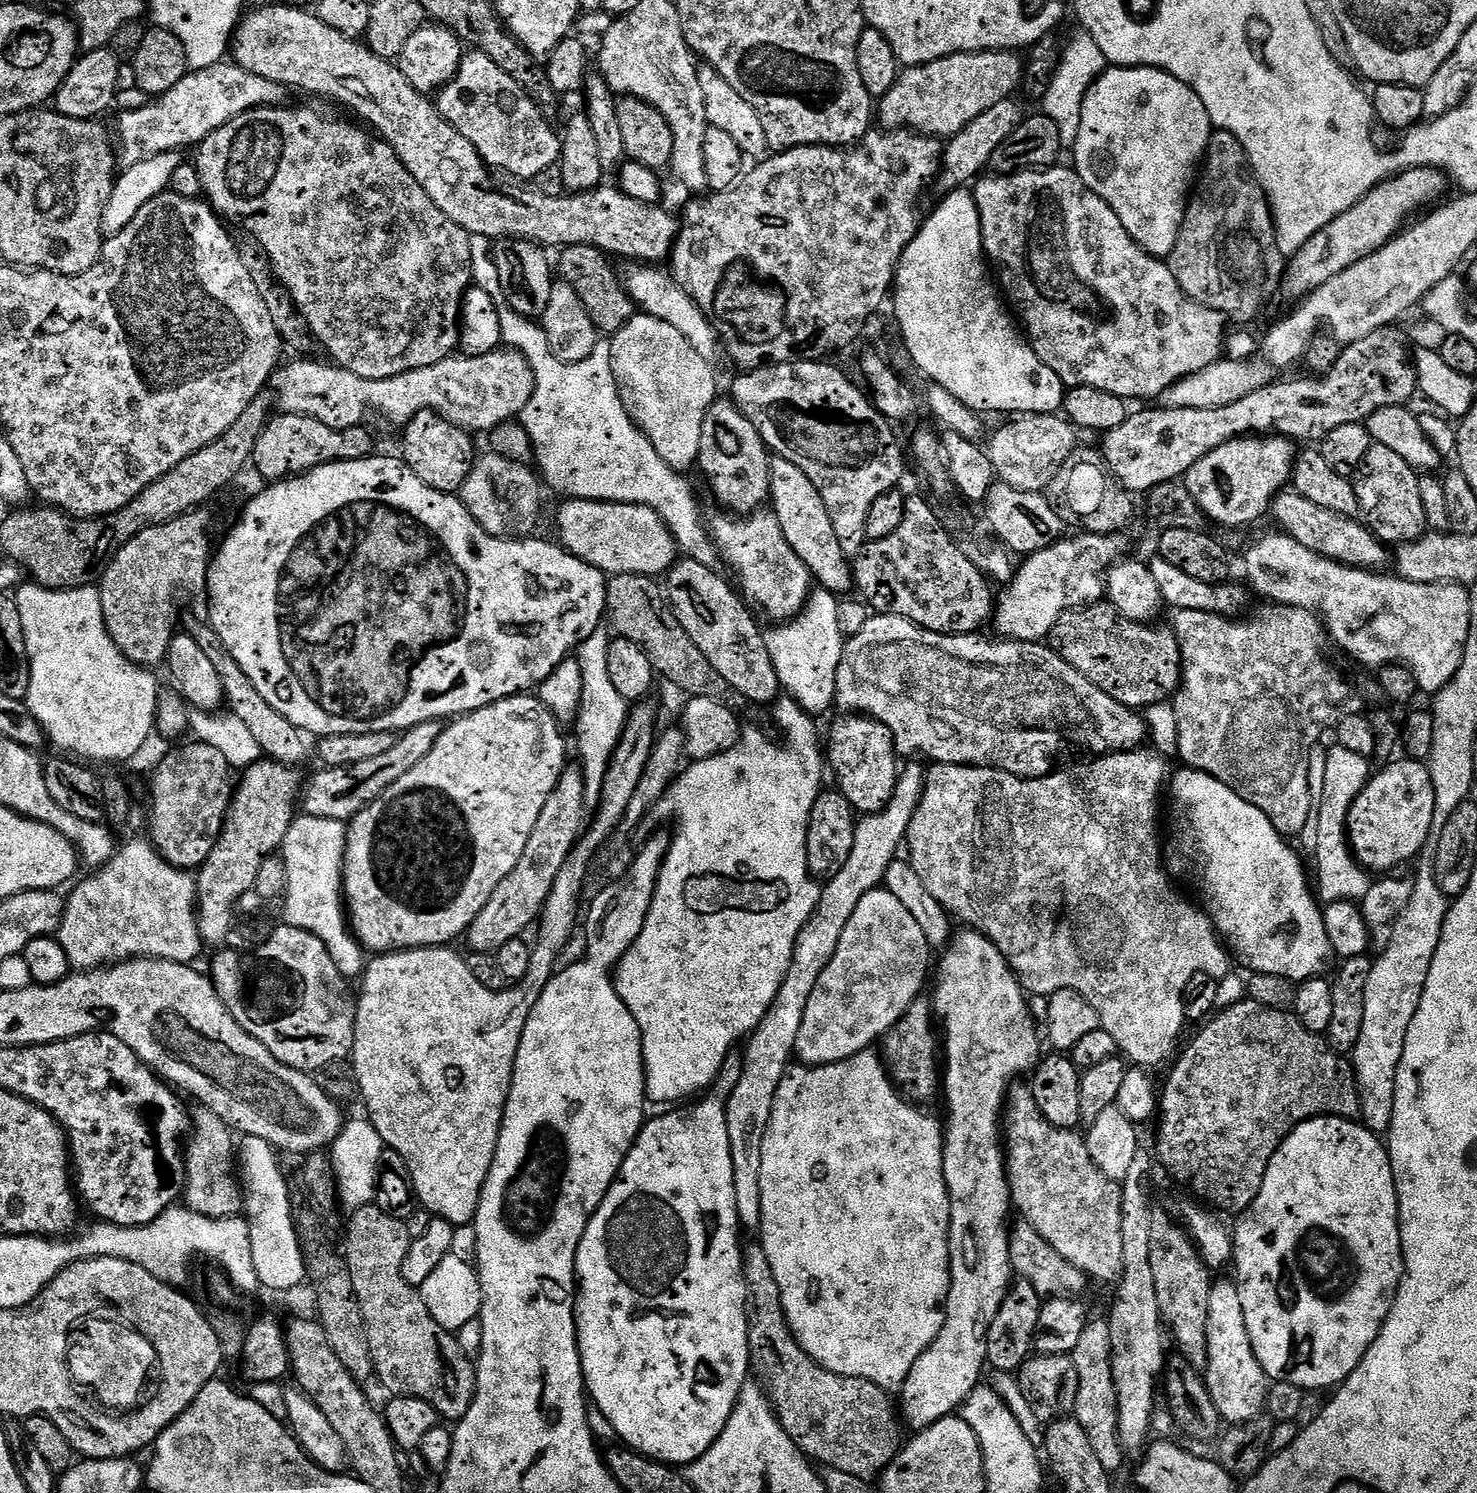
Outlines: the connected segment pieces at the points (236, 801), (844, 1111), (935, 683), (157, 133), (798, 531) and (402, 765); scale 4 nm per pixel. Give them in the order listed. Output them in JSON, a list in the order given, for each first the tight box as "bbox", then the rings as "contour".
[{"bbox":[196,758,302,939],"contour":[[[263,758],[243,771],[241,775],[243,778],[240,784],[238,782],[233,789],[233,795],[229,801],[227,813],[224,816],[220,839],[212,847],[211,854],[200,866],[196,876],[197,924],[199,926],[199,934],[203,939],[222,937],[222,939],[225,939],[229,935],[229,928],[235,925],[236,918],[235,916],[226,918],[228,906],[236,908],[232,900],[255,889],[250,884],[250,882],[254,882],[252,878],[257,878],[264,860],[271,857],[283,845],[284,836],[288,833],[288,828],[292,825],[294,819],[294,811],[292,812],[291,804],[295,798],[297,801],[302,792],[302,780],[300,784],[300,776],[296,771],[295,767],[277,763],[271,758]]]},{"bbox":[758,1050,950,1394],"contour":[[[869,1050],[860,1052],[857,1056],[851,1056],[849,1060],[843,1060],[842,1062],[797,1067],[797,1072],[794,1072],[794,1070],[789,1071],[780,1085],[777,1086],[776,1096],[773,1098],[772,1113],[769,1116],[768,1125],[765,1126],[764,1136],[761,1138],[761,1206],[758,1231],[760,1230],[760,1244],[764,1247],[764,1252],[762,1252],[763,1259],[767,1260],[769,1266],[772,1268],[772,1277],[778,1284],[778,1290],[781,1294],[781,1308],[784,1311],[787,1326],[792,1332],[792,1339],[800,1345],[801,1350],[813,1362],[820,1365],[821,1368],[825,1368],[828,1372],[833,1372],[839,1376],[869,1380],[877,1384],[879,1388],[884,1389],[885,1392],[892,1394],[897,1390],[903,1389],[904,1379],[910,1374],[914,1362],[918,1362],[920,1355],[936,1341],[936,1335],[940,1333],[940,1327],[944,1325],[942,1305],[948,1294],[948,1281],[950,1279],[948,1270],[948,1187],[944,1181],[944,1134],[941,1121],[939,1119],[935,1120],[932,1116],[923,1116],[918,1109],[911,1108],[892,1089],[891,1082],[893,1083],[893,1081],[889,1079],[886,1072],[886,1077],[884,1077],[884,1072],[880,1069],[880,1060],[874,1053],[875,1051]]]},{"bbox":[835,615,1148,778],"contour":[[[873,615],[871,618],[865,620],[862,624],[860,631],[855,633],[851,637],[852,641],[849,639],[844,646],[844,653],[842,654],[840,665],[838,666],[837,672],[837,686],[836,686],[836,699],[835,707],[841,708],[841,713],[844,714],[863,714],[873,720],[876,723],[881,724],[883,728],[887,728],[889,734],[892,736],[892,743],[894,745],[894,752],[897,757],[903,758],[903,756],[910,756],[906,758],[922,758],[918,756],[929,756],[932,762],[936,764],[970,764],[973,768],[996,768],[1000,772],[1009,772],[1015,776],[1021,778],[1039,778],[1041,776],[1047,776],[1053,771],[1052,763],[1056,760],[1056,755],[1060,752],[1060,747],[1063,744],[1069,744],[1072,748],[1077,748],[1080,752],[1092,752],[1093,757],[1099,758],[1102,756],[1107,756],[1109,752],[1130,752],[1141,747],[1140,744],[1148,736],[1148,728],[1144,725],[1144,720],[1139,711],[1127,708],[1124,704],[1119,704],[1114,698],[1110,698],[1105,692],[1099,692],[1093,684],[1085,682],[1081,677],[1073,674],[1071,671],[1065,670],[1063,667],[1056,668],[1058,656],[1051,647],[1043,648],[1045,645],[1043,643],[1015,643],[1015,642],[998,642],[1000,644],[995,644],[992,640],[983,640],[980,634],[973,634],[967,636],[943,636],[942,633],[928,632],[924,628],[918,627],[916,624],[912,624],[906,618],[896,617],[896,616],[881,616]]]},{"bbox":[116,62,290,162],"contour":[[[221,62],[206,70],[189,71],[163,96],[122,113],[116,128],[120,131],[120,144],[129,156],[127,159],[135,162],[167,152],[180,152],[191,144],[199,146],[211,132],[226,126],[226,122],[256,108],[287,105],[288,96],[290,90],[286,85],[250,74],[234,62]]]},{"bbox":[769,456,853,594],"contour":[[[776,456],[769,459],[770,473],[770,500],[776,506],[776,520],[784,531],[784,537],[797,556],[804,560],[811,572],[813,581],[825,593],[839,594],[838,592],[852,592],[853,565],[849,557],[845,556],[838,538],[834,534],[832,519],[828,516],[828,507],[820,497],[820,492],[812,485],[812,480],[794,466],[786,458]]]},{"bbox":[303,720,445,822],"contour":[[[438,720],[422,722],[418,726],[407,729],[397,739],[396,744],[390,746],[390,750],[386,750],[386,754],[378,758],[370,758],[367,762],[354,762],[354,766],[320,770],[320,773],[309,784],[307,781],[303,789],[303,815],[326,818],[330,822],[352,821],[359,812],[367,810],[391,784],[398,782],[402,774],[418,766],[418,762],[422,762],[422,758],[430,754],[430,750],[434,750],[436,739],[442,735],[444,729],[445,725]]]}]

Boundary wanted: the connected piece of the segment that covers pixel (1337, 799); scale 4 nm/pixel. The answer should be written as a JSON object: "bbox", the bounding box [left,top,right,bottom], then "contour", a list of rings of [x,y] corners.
{"bbox":[1314,745,1372,900],"contour":[[[1342,745],[1327,751],[1324,764],[1323,799],[1318,802],[1318,839],[1314,852],[1316,868],[1327,886],[1332,889],[1332,896],[1337,899],[1359,900],[1372,890],[1371,875],[1357,863],[1347,840],[1347,824],[1350,806],[1354,798],[1367,784],[1371,770],[1369,759],[1344,748]]]}

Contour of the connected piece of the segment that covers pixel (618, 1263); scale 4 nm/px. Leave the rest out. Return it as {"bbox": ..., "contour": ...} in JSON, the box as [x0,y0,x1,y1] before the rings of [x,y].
{"bbox":[576,1047,750,1466],"contour":[[[739,1047],[732,1048],[725,1053],[724,1063],[712,1086],[714,1090],[703,1098],[696,1113],[668,1110],[665,1111],[668,1112],[665,1116],[654,1117],[641,1132],[639,1129],[635,1133],[626,1155],[621,1159],[616,1179],[592,1213],[576,1251],[576,1349],[580,1351],[580,1373],[584,1375],[587,1395],[591,1403],[609,1419],[615,1435],[620,1440],[624,1439],[623,1443],[629,1449],[667,1466],[687,1466],[708,1452],[710,1445],[720,1437],[720,1431],[728,1425],[740,1390],[750,1376],[745,1278],[742,1275],[742,1259],[740,1260],[740,1236],[736,1233],[738,1217],[726,1116],[728,1098],[742,1079],[743,1062],[743,1051]]]}

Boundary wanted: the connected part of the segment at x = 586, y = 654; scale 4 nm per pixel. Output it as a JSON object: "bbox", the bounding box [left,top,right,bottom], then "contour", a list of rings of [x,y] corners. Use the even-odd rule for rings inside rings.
{"bbox":[574,628,630,810],"contour":[[[599,628],[592,637],[579,645],[576,654],[583,684],[580,704],[574,718],[576,719],[574,734],[580,762],[584,766],[584,768],[582,767],[584,778],[583,802],[585,809],[588,810],[594,810],[599,807],[609,762],[620,744],[620,738],[624,733],[630,711],[629,701],[622,698],[618,690],[614,688],[614,682],[610,679],[610,644],[609,631]]]}

